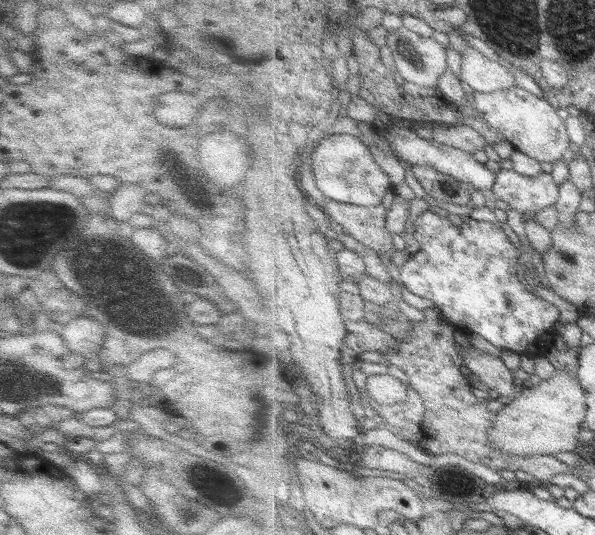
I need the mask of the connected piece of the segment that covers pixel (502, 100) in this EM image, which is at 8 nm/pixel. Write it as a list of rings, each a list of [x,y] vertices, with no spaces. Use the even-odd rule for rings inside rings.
[[[518,85],[495,93],[474,92],[476,112],[498,130],[506,141],[520,152],[541,161],[555,164],[570,151],[571,139],[567,131],[566,120],[559,116],[558,106],[546,98],[538,97]]]

